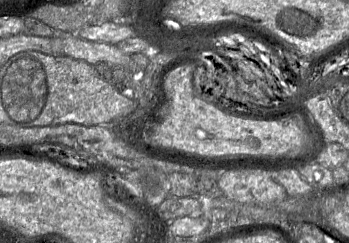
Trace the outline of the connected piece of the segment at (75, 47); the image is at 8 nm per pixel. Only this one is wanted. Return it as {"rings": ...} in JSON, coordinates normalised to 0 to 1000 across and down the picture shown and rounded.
{"rings":[[[226,148],[186,152],[183,160],[186,177],[178,177],[178,222],[269,267],[272,288],[292,321],[318,337],[350,391],[355,387],[364,399],[384,407],[381,305],[407,305],[424,267],[427,235],[401,214],[361,222],[347,210],[335,185],[261,173],[229,156]]]}

